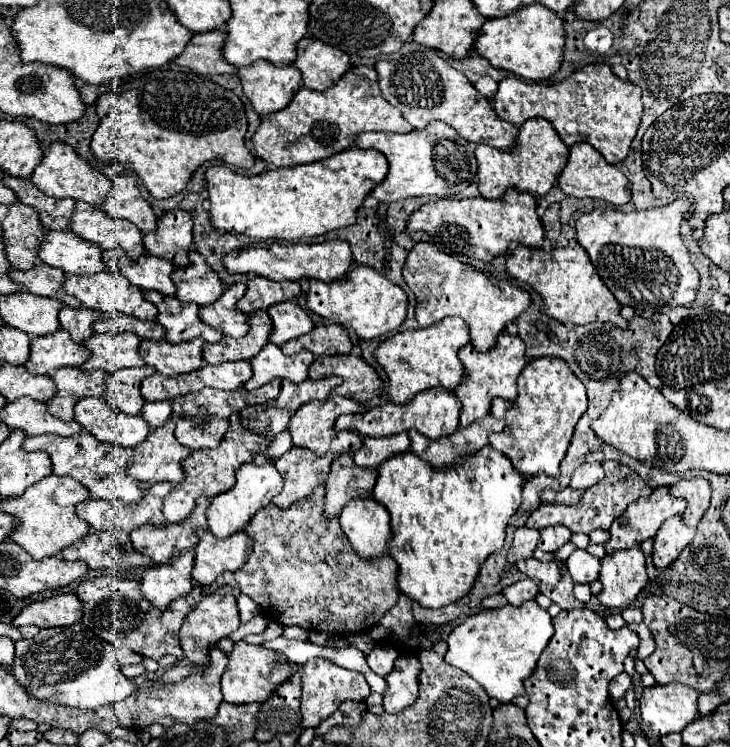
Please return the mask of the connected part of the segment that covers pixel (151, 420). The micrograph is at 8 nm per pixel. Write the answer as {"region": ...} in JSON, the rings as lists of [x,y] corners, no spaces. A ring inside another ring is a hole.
{"region":[[[154,401],[154,403],[144,403],[142,407],[142,417],[146,419],[146,423],[154,429],[166,423],[166,419],[172,413],[172,405],[170,401]]]}

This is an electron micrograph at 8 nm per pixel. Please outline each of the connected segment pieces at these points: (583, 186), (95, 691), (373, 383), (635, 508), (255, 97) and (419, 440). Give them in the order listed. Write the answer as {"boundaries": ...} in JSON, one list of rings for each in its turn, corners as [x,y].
{"boundaries":[[[[576,143],[574,147],[570,147],[566,167],[558,175],[558,187],[566,195],[578,199],[592,197],[610,201],[614,205],[626,205],[630,201],[630,181],[626,179],[626,175],[616,165],[606,163],[606,159],[602,159],[602,155],[594,147],[590,147],[590,143]]],[[[82,623],[40,629],[36,637],[16,641],[12,675],[34,699],[78,709],[98,709],[102,705],[122,701],[134,689],[134,683],[124,677],[116,663],[114,645],[98,639],[98,635]]],[[[324,355],[316,357],[310,365],[310,379],[324,379],[330,375],[342,377],[342,385],[336,387],[336,395],[356,399],[360,403],[370,403],[384,391],[384,381],[364,357],[348,355]]],[[[668,485],[656,487],[646,499],[638,499],[638,501],[630,503],[630,507],[618,519],[614,519],[614,523],[610,527],[610,539],[604,543],[606,553],[612,553],[616,549],[628,549],[634,543],[642,543],[642,541],[654,537],[666,519],[670,519],[672,515],[678,515],[682,511],[686,511],[686,499],[678,499],[678,497],[670,495]]],[[[256,61],[250,67],[238,69],[238,77],[244,95],[258,115],[270,115],[284,109],[302,87],[300,71],[294,65],[276,67],[268,61]]],[[[474,423],[468,429],[458,429],[448,437],[440,437],[436,441],[420,435],[416,429],[410,433],[412,439],[412,453],[416,453],[422,461],[426,461],[434,469],[450,467],[460,457],[470,457],[482,447],[488,445],[490,433],[482,427],[482,423]]]]}

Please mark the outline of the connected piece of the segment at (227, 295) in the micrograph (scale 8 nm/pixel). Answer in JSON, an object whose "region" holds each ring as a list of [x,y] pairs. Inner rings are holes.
{"region":[[[242,282],[230,285],[216,303],[200,307],[200,319],[206,325],[220,329],[230,337],[246,335],[246,331],[250,329],[250,323],[246,323],[248,315],[238,311],[236,307],[237,301],[244,295],[246,288],[246,284]]]}

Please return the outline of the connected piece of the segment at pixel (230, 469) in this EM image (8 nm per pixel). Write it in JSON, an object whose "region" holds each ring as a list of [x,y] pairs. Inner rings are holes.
{"region":[[[230,415],[230,429],[224,435],[222,443],[218,449],[200,449],[192,451],[192,455],[182,463],[186,471],[186,479],[172,489],[172,493],[164,499],[164,517],[168,523],[180,523],[194,511],[194,503],[198,497],[208,497],[214,499],[214,495],[220,495],[222,491],[230,491],[234,487],[234,473],[240,465],[244,463],[254,463],[254,465],[266,465],[274,463],[274,459],[268,457],[268,447],[270,439],[262,439],[262,435],[254,435],[254,431],[242,429],[242,419],[238,415]]]}

